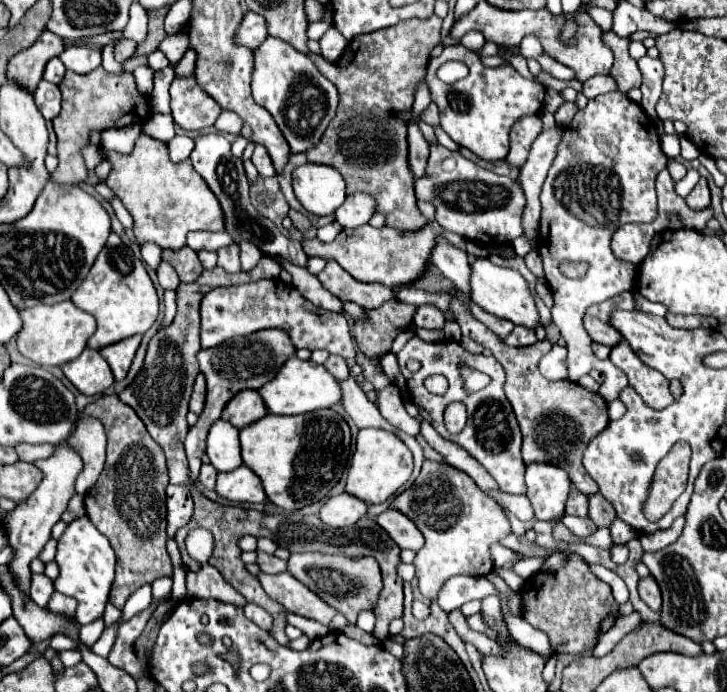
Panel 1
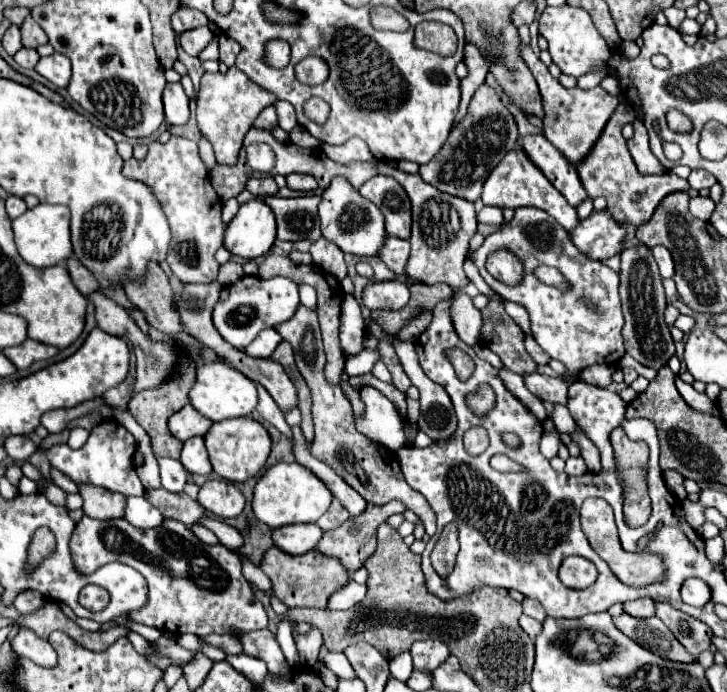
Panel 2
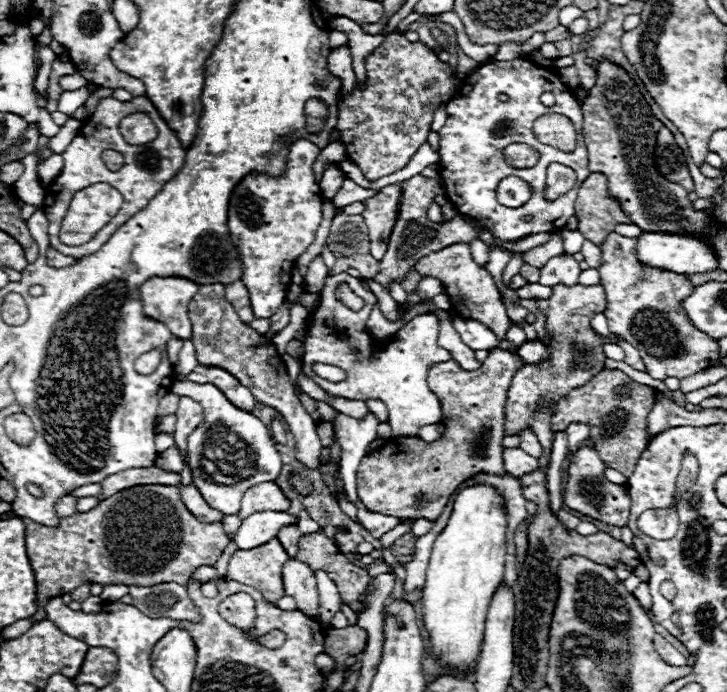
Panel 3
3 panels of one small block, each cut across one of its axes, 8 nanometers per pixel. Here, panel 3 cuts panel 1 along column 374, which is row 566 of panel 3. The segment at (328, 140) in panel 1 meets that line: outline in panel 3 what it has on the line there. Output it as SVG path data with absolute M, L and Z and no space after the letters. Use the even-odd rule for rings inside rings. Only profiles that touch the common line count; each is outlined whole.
M144 484L142 488L126 488L124 492L118 492L118 494L114 494L114 496L110 496L108 500L104 500L102 504L98 504L96 508L92 508L90 512L84 512L84 514L72 514L72 516L66 516L66 518L62 518L60 520L60 524L56 526L56 528L48 528L48 526L42 526L42 524L36 524L36 522L32 522L32 520L26 520L26 518L22 518L24 522L26 522L26 552L28 552L28 558L30 558L30 564L32 564L32 570L34 570L34 578L36 578L36 598L38 598L38 612L34 614L34 624L36 622L40 622L40 620L44 620L46 618L46 612L44 612L44 606L48 604L48 600L50 598L56 598L56 596L62 596L62 594L68 594L68 592L72 592L76 586L80 586L80 584L86 584L86 582L96 582L96 584L102 584L102 586L106 586L106 584L126 584L126 586L152 586L152 584L162 584L162 582L178 582L178 584L184 584L186 586L186 582L190 580L190 576L196 572L196 568L200 568L200 566L214 566L216 564L216 560L220 558L220 554L224 552L224 548L228 546L228 536L224 534L224 530L222 530L222 524L204 524L204 522L198 522L196 520L196 516L192 516L192 512L188 512L186 510L186 506L184 506L184 502L182 502L182 496L180 496L180 490L178 488L162 488L162 486L156 486L156 484Z

